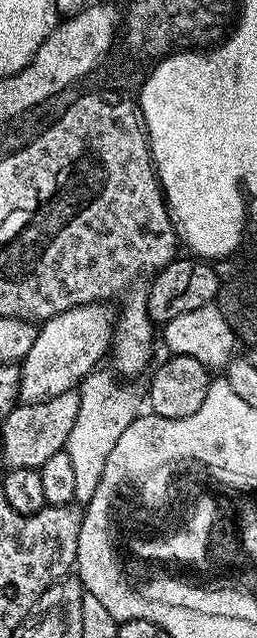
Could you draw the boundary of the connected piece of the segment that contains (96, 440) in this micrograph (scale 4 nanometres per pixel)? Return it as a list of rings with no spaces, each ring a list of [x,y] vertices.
[[[101,371],[89,372],[79,385],[79,414],[75,414],[75,424],[71,426],[71,434],[63,449],[71,458],[71,467],[75,470],[73,499],[81,506],[88,504],[91,494],[95,494],[95,489],[99,486],[99,478],[103,478],[103,466],[107,462],[107,454],[111,454],[111,450],[115,450],[115,442],[119,442],[123,430],[127,430],[127,426],[131,426],[131,422],[136,420],[139,415],[137,400],[133,397],[132,390],[124,388],[120,384],[122,381],[112,371],[109,371],[110,373]]]

